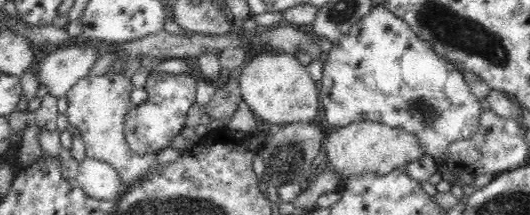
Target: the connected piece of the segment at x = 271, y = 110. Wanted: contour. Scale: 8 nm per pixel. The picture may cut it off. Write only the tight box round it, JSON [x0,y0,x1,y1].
[238,53,321,128]

